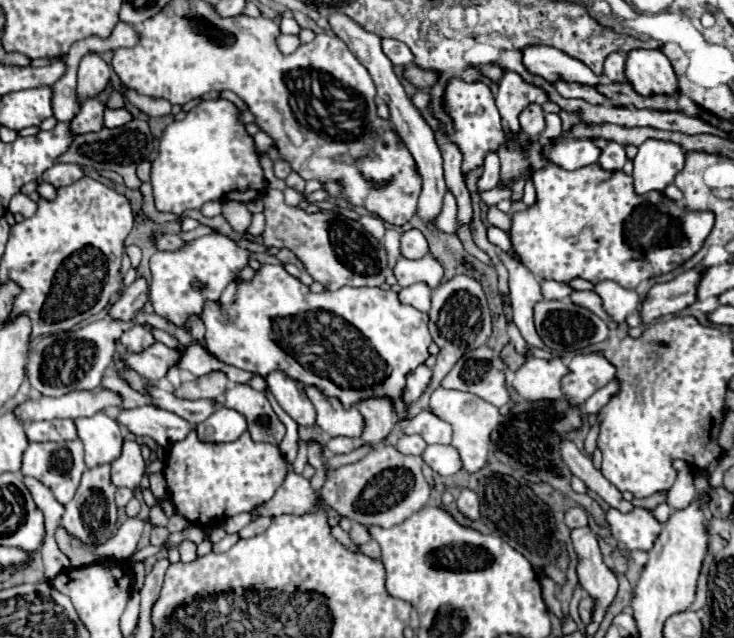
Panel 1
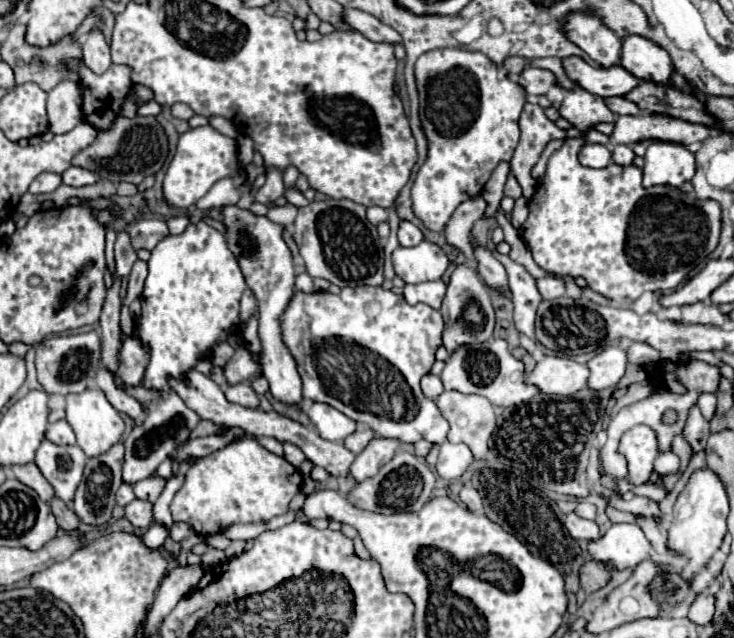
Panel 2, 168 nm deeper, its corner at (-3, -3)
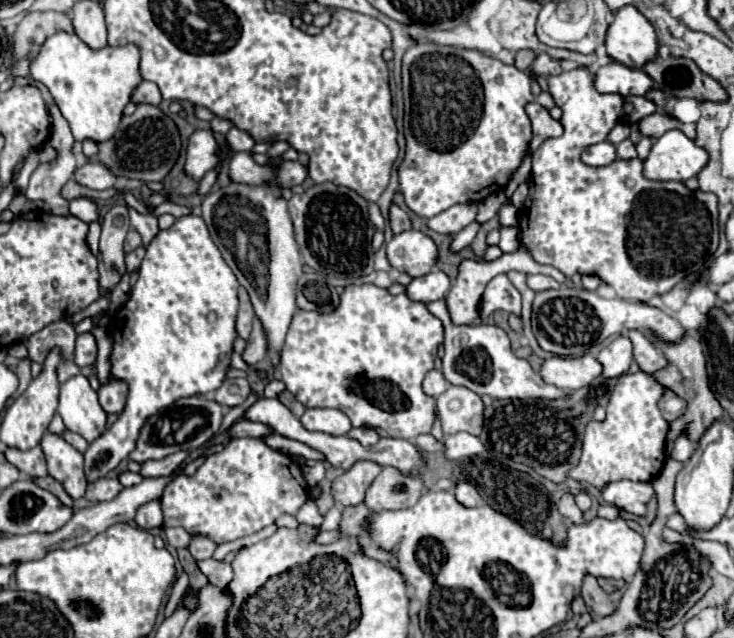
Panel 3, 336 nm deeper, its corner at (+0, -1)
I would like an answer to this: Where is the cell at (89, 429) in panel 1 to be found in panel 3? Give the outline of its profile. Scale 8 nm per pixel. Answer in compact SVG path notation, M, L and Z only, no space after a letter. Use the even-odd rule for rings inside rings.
M80 373L60 385L58 413L66 429L82 435L88 443L106 431L106 413L98 405L98 395Z

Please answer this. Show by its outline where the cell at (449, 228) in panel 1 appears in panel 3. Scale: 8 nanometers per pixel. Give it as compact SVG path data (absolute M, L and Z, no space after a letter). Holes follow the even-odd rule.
M416 43L412 47L408 47L408 51L402 57L402 87L406 87L404 95L404 137L406 137L406 153L402 163L398 165L398 179L400 179L400 189L404 195L406 205L420 217L434 217L442 211L446 211L452 205L458 203L480 203L482 199L486 199L492 193L498 193L500 189L504 189L512 177L512 173L520 167L526 151L528 151L528 143L532 139L532 127L530 127L530 119L524 111L524 107L534 101L534 95L530 93L530 77L516 69L514 65L506 65L494 57L486 57L480 51L468 51L468 49L456 49L456 47L444 47L444 45L434 45L434 43Z

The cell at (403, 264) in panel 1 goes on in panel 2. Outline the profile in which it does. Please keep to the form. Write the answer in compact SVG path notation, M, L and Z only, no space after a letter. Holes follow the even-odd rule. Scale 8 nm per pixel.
M423 241L415 247L399 247L393 253L395 273L405 283L439 281L449 267L447 255L431 241Z

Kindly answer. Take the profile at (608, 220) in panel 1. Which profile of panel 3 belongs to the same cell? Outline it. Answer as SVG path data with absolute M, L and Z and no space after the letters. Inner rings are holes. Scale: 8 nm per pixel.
M576 67L572 71L562 71L560 75L556 77L548 77L548 91L550 95L554 97L556 105L562 109L562 119L560 123L564 125L564 133L556 139L546 139L540 149L536 149L534 157L532 157L532 177L528 181L528 187L530 187L530 193L520 209L520 219L518 219L518 227L520 227L520 245L526 247L526 251L532 255L532 259L540 265L552 265L556 267L558 271L562 271L568 279L576 273L580 275L598 275L602 279L602 283L608 283L614 287L616 295L622 297L622 299L628 299L628 301L648 301L650 297L654 295L662 295L662 293L668 293L674 285L678 285L684 277L688 277L690 273L698 273L706 261L714 255L716 247L718 247L718 207L716 207L716 195L714 193L704 193L704 191L692 191L688 189L682 181L650 181L642 175L642 161L640 159L616 159L614 163L606 165L606 167L590 167L590 165L584 165L580 155L586 147L594 145L594 143L600 143L608 137L610 129L622 119L622 105L624 105L624 95L618 95L618 93L610 93L610 95L604 95L604 93L598 93L596 87L594 87L594 79L596 75L586 69L586 67Z

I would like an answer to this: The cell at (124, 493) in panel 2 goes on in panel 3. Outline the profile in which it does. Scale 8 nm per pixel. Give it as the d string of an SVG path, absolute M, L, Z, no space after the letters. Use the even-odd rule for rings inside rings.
M104 477L104 481L94 481L88 485L86 489L86 499L92 501L92 503L98 503L98 501L110 501L114 499L122 489L122 483L118 479L112 479L112 477Z

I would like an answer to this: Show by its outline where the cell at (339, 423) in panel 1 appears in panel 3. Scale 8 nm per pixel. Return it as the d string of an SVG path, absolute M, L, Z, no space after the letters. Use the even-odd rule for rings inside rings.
M306 409L300 423L308 431L322 431L328 435L346 435L352 429L350 419L338 409Z

